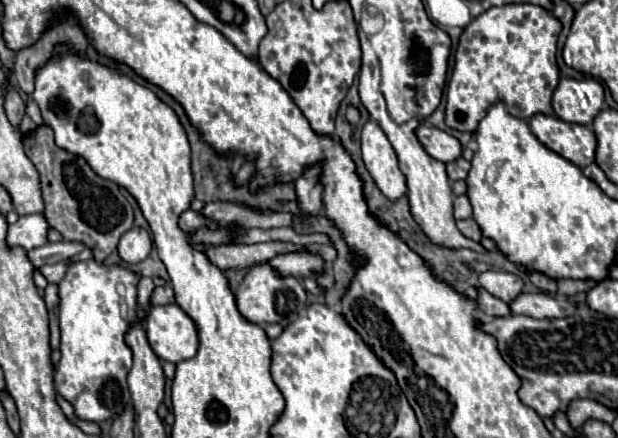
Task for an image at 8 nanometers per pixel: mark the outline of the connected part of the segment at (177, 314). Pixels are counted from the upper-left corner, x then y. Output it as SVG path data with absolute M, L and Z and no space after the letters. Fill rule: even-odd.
M177 303L153 307L149 311L147 339L151 349L165 361L163 371L167 379L175 375L173 363L195 357L199 347L197 327L193 319Z

